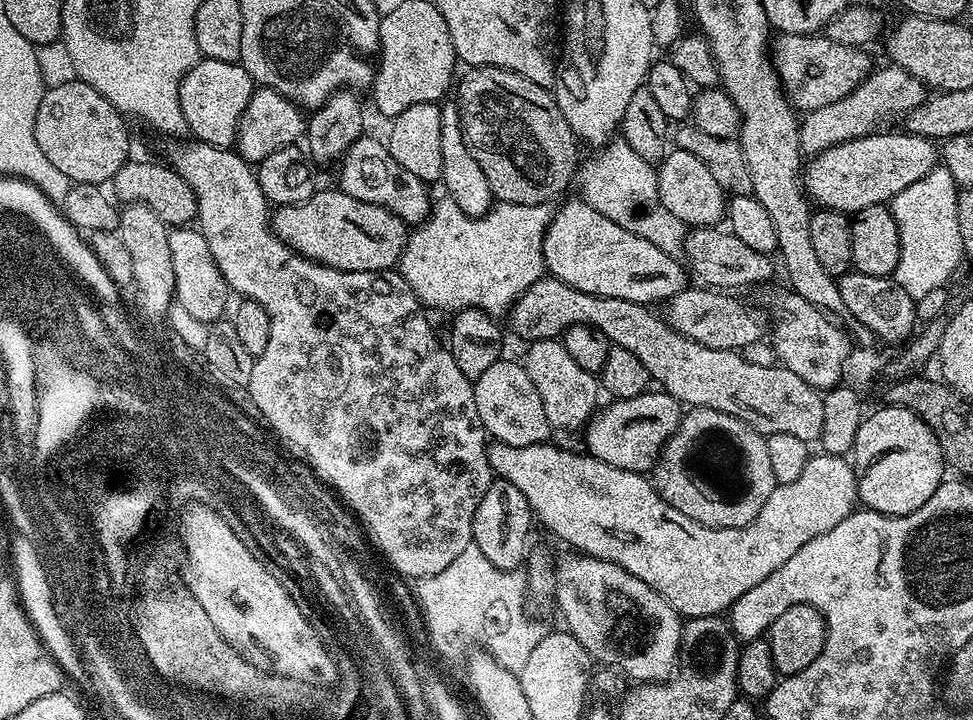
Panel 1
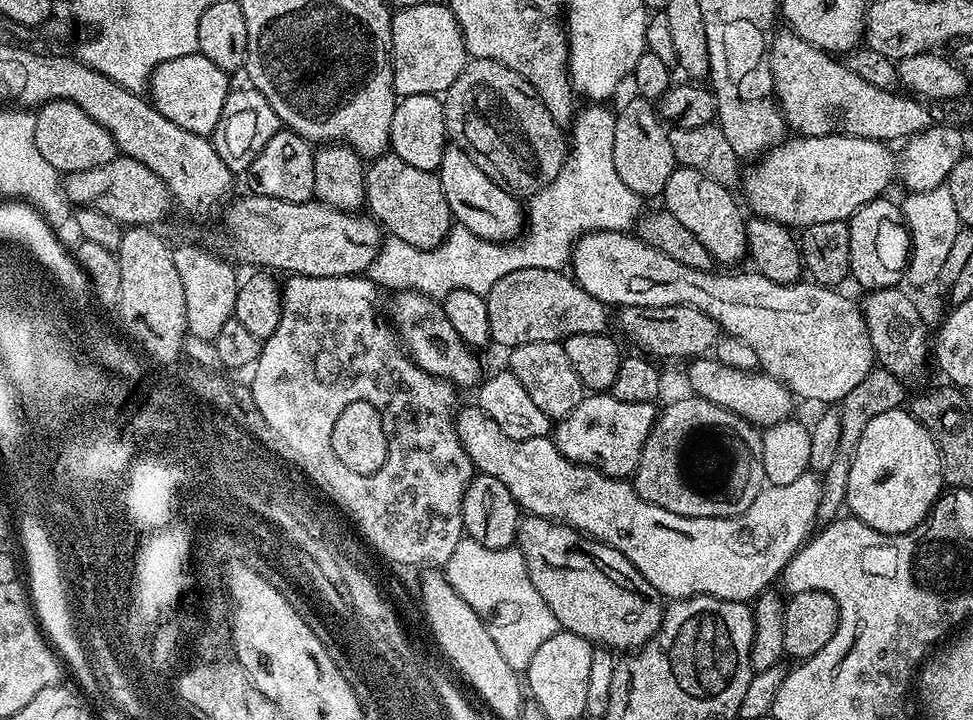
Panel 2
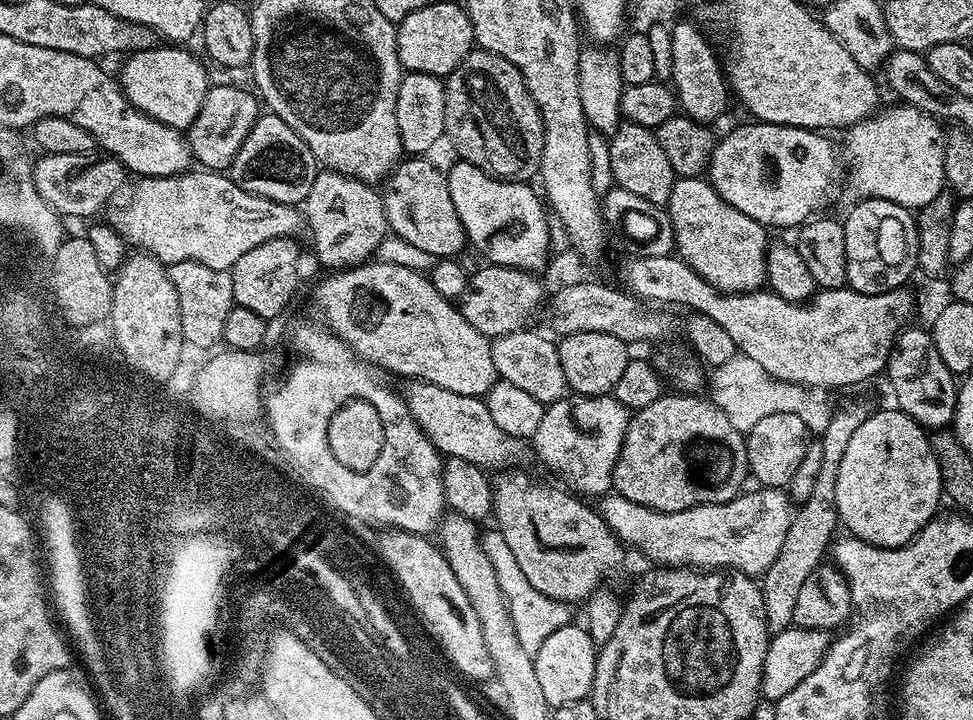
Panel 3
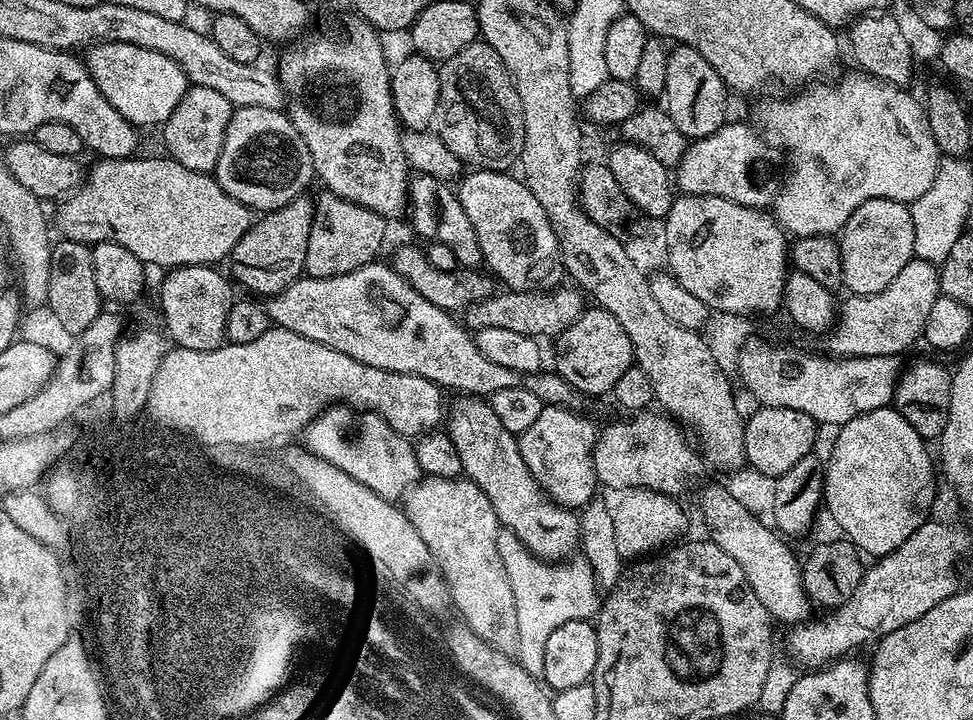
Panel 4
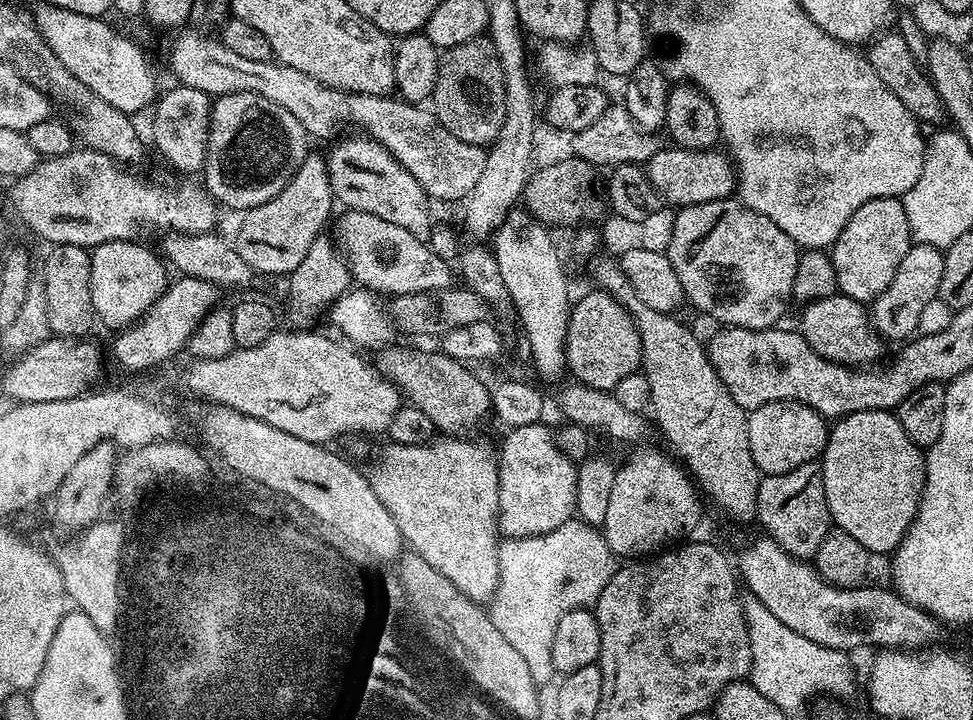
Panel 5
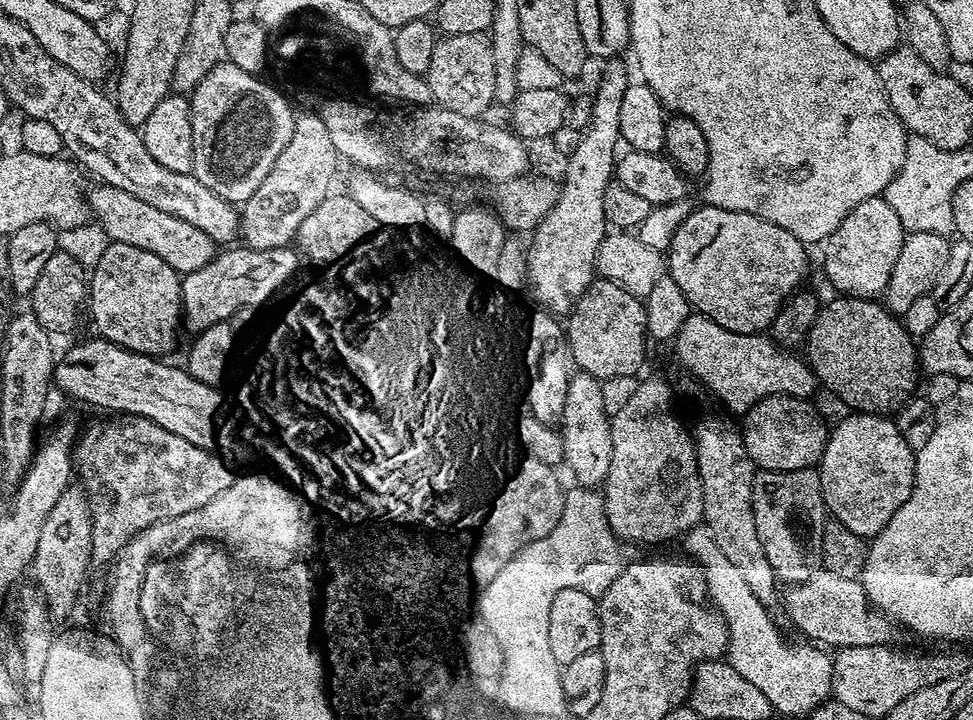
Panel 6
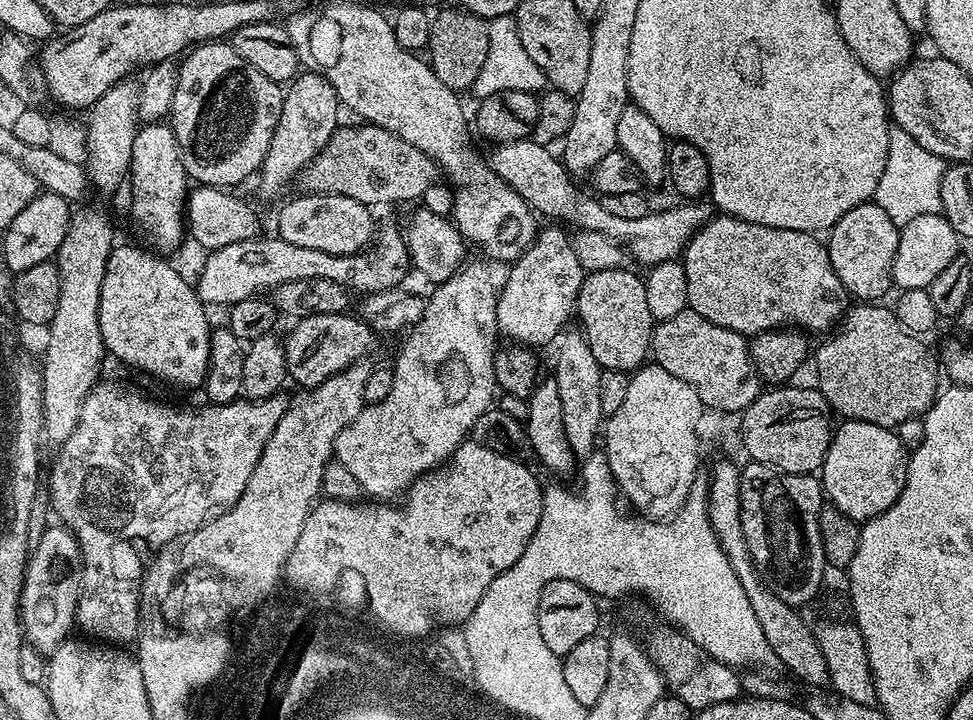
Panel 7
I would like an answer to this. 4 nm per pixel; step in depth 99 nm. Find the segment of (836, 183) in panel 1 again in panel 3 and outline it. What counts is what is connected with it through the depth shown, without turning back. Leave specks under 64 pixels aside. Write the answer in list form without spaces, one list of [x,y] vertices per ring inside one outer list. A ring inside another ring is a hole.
[[[748,122],[733,132],[722,135],[716,141],[716,149],[706,169],[706,179],[734,210],[742,210],[746,218],[754,218],[754,222],[763,224],[769,230],[775,228],[792,228],[813,219],[821,211],[824,199],[842,180],[842,156],[827,140],[825,133],[811,128],[795,128],[785,124],[765,124]]]

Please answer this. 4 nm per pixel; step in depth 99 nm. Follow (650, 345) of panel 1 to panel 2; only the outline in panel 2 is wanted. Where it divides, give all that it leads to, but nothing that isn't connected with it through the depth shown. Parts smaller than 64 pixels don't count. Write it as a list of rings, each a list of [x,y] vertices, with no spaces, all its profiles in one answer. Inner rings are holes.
[[[531,268],[498,278],[486,294],[491,343],[511,350],[530,342],[563,342],[574,334],[607,333],[609,305],[586,294],[571,275],[564,274],[560,270]],[[696,358],[689,364],[692,365],[688,368],[688,384],[695,395],[738,414],[753,426],[777,424],[793,415],[792,391],[782,381],[767,376],[762,370],[735,369],[734,366],[723,365],[715,358]]]

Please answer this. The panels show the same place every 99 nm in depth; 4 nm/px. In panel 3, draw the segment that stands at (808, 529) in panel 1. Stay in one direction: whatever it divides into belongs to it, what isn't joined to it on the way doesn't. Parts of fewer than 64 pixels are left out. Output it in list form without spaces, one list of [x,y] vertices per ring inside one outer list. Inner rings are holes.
[[[412,380],[402,395],[408,401],[414,422],[430,438],[430,442],[445,457],[462,458],[482,469],[515,469],[530,460],[530,448],[525,441],[508,436],[498,427],[498,422],[490,418],[487,403],[481,397],[454,394],[454,390],[442,390],[425,380]],[[761,487],[756,491],[760,492],[745,491],[725,504],[703,504],[681,512],[656,512],[652,508],[638,506],[638,502],[630,502],[630,498],[608,494],[599,501],[598,511],[621,545],[633,544],[646,559],[653,560],[653,565],[687,566],[697,570],[735,570],[760,578],[782,550],[786,530],[790,530],[794,515],[794,504],[784,488]]]

